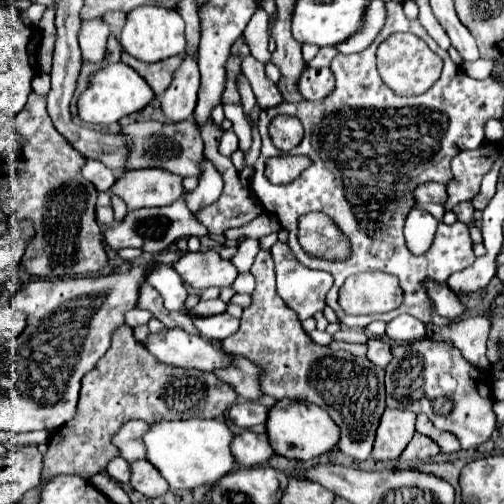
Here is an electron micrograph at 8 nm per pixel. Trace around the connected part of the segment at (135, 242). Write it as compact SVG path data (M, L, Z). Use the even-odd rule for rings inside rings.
M183 192L183 196L179 200L175 200L169 206L161 206L161 208L139 208L139 210L129 210L127 216L115 224L103 230L103 238L105 244L113 250L119 252L121 248L143 248L149 254L159 254L159 250L165 250L171 246L171 242L179 240L179 238L187 238L187 236L205 236L207 228L197 220L197 216L187 208L187 194Z

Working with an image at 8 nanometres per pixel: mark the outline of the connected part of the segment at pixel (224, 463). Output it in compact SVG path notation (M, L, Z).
M163 420L149 426L141 436L147 460L163 474L171 488L199 488L217 482L221 474L233 470L233 456L229 450L233 432L223 420Z

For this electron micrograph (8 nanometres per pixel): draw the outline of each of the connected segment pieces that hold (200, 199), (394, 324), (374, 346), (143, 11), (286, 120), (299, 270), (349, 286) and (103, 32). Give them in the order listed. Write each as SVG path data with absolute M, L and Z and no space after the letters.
M203 156L203 160L199 162L199 168L201 168L199 186L191 194L191 210L195 210L195 212L199 212L201 208L217 202L217 198L223 192L223 176L211 164L211 160Z
M397 316L387 324L387 336L395 342L413 342L425 336L425 326L415 316Z
M379 338L367 340L367 358L377 366L387 366L391 362L391 348Z
M139 6L127 14L127 22L123 26L121 46L141 62L159 62L169 56L183 54L185 50L185 22L175 8L165 6Z
M279 116L271 122L269 126L269 134L275 142L275 146L283 152L291 150L293 146L297 146L303 138L303 126L297 118L289 118L289 116Z
M285 242L273 244L273 260L275 260L275 270L277 270L277 292L285 300L285 304L297 312L297 316L301 320L307 320L315 312L325 308L325 296L333 286L333 278L329 272L311 270L311 268L303 266Z
M385 274L373 276L349 276L345 284L339 288L339 304L347 314L367 314L367 310L375 310L375 314L395 310L403 300L403 290L399 288L397 278Z
M99 18L83 22L79 30L79 46L83 52L83 58L91 62L101 62L105 56L105 42L109 36L109 26L103 24Z

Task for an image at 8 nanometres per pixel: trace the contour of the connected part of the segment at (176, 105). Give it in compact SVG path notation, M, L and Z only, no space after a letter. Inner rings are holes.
M185 52L181 66L173 74L171 86L161 96L163 114L173 122L191 118L197 102L197 90L199 90L197 56Z

